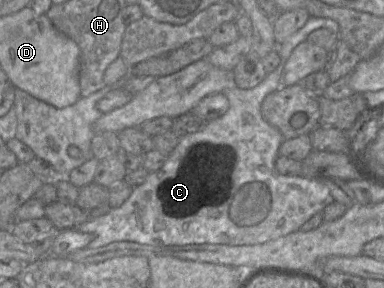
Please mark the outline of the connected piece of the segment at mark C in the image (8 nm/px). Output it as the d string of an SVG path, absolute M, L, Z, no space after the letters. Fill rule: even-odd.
M310 16L306 24L277 45L280 64L254 88L241 89L235 84L226 87L222 93L229 101L227 112L206 123L199 131L179 137L162 167L150 172L146 180L133 187L132 193L120 206L98 217L90 217L77 226L84 233L94 235L87 245L96 249L116 241L133 241L153 246L175 246L190 244L256 245L286 236L300 230L301 226L315 214L334 202L329 189L316 179L303 176L286 176L275 167L278 149L284 138L262 117L260 106L266 95L282 86L282 72L291 51L308 35L319 28L338 34L339 25L330 18Z

